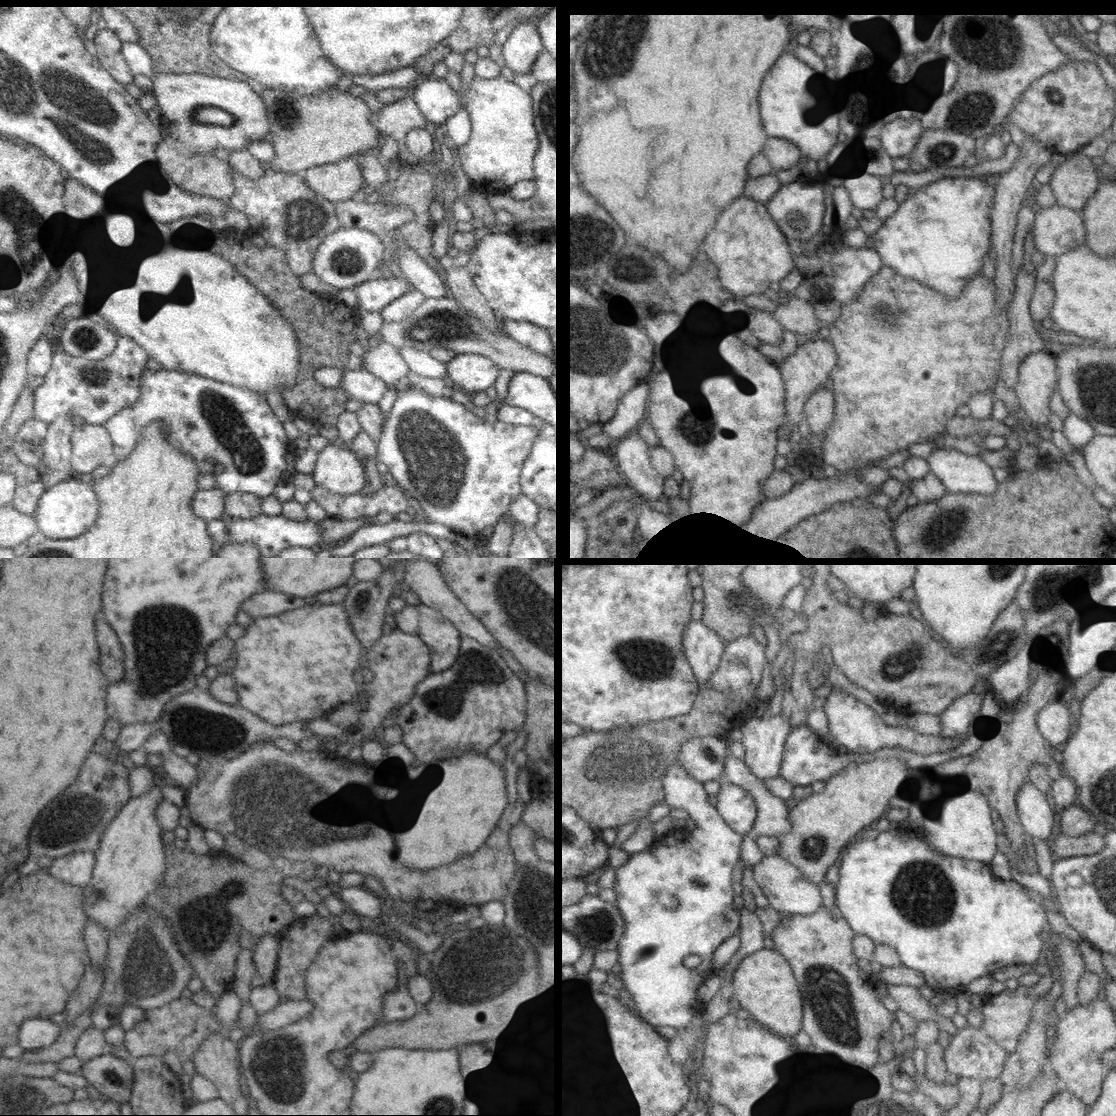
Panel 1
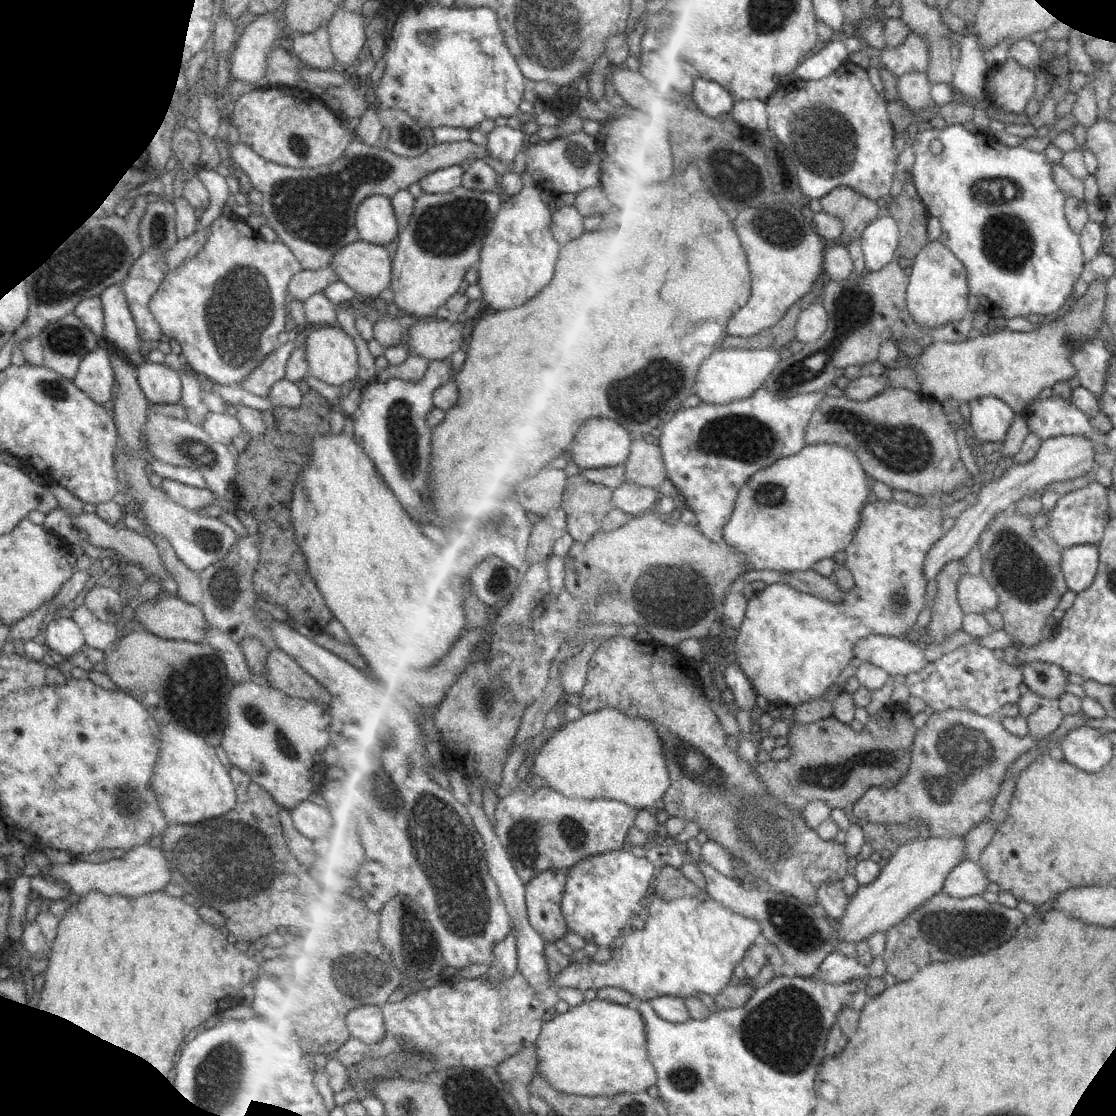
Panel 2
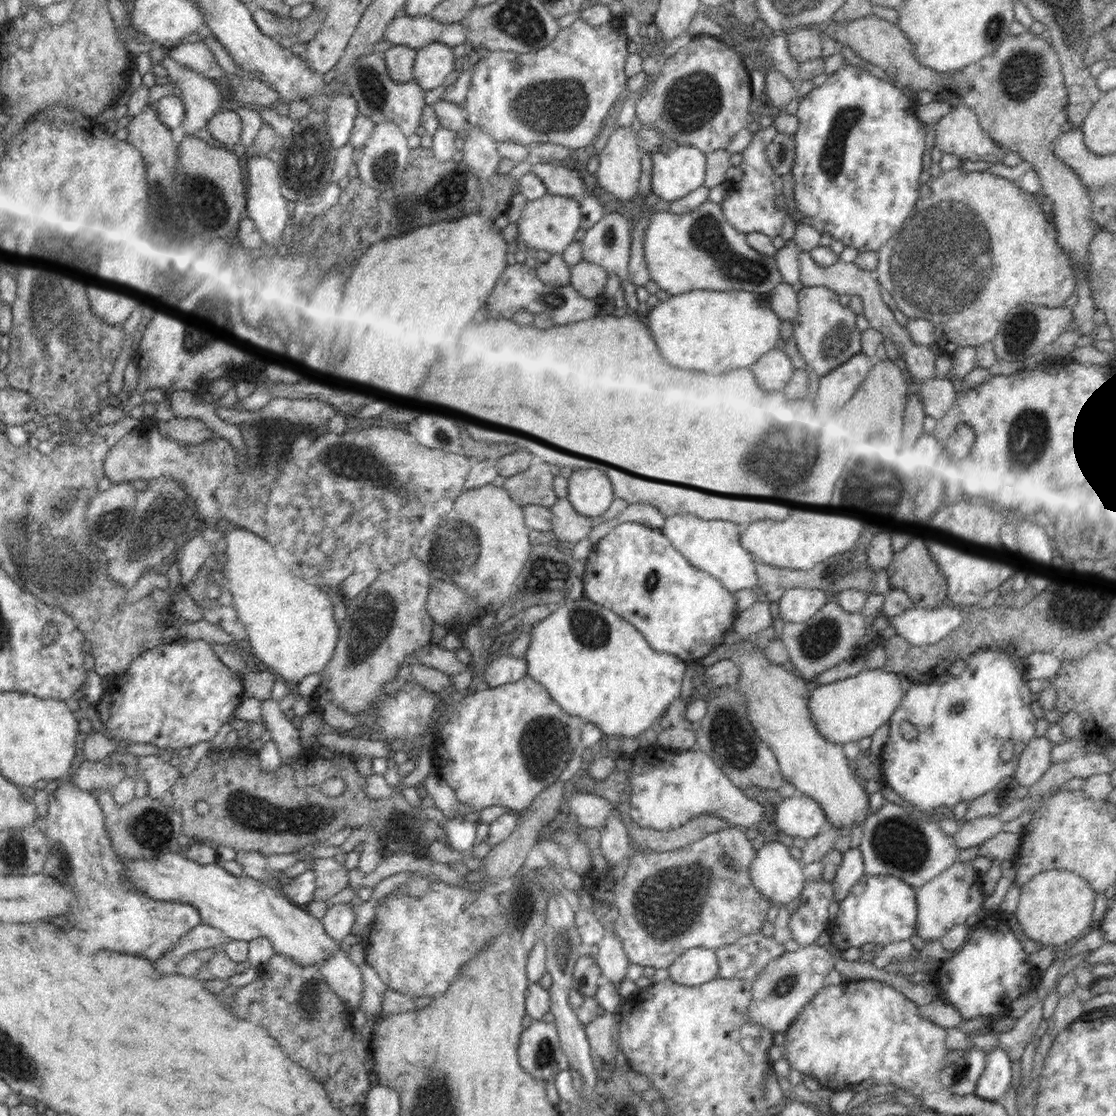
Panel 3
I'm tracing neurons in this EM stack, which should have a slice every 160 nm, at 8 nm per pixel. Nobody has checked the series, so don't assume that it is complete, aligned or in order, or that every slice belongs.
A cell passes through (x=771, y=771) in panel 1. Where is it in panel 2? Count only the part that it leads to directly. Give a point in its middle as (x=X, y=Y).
(x=1071, y=456)

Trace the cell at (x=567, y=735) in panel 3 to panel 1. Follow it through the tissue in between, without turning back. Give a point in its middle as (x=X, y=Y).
(x=288, y=1072)

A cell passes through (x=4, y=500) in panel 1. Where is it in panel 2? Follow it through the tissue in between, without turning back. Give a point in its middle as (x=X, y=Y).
(x=633, y=498)

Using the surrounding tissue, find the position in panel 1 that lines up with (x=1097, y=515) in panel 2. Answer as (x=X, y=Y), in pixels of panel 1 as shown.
(x=718, y=695)

